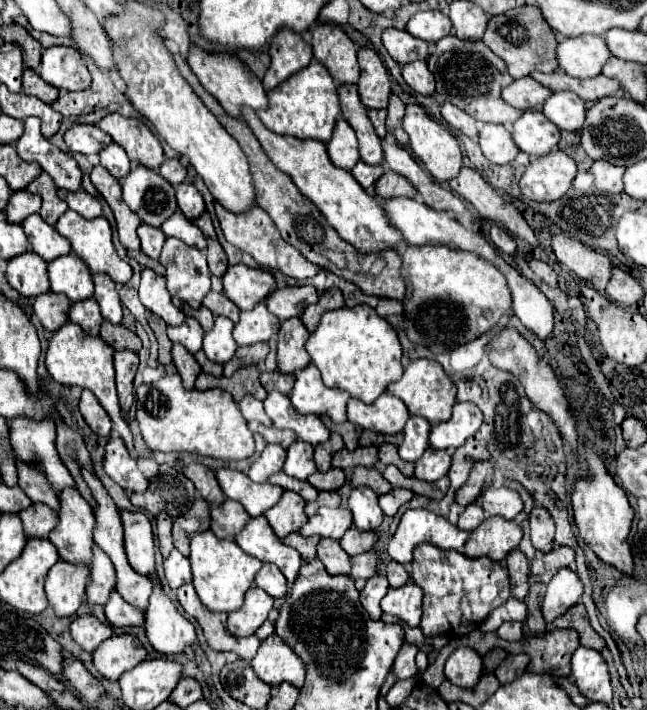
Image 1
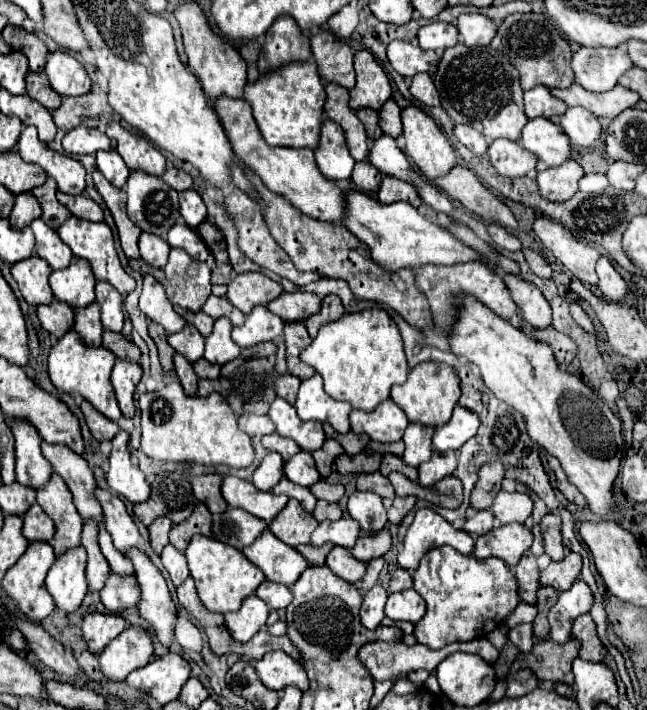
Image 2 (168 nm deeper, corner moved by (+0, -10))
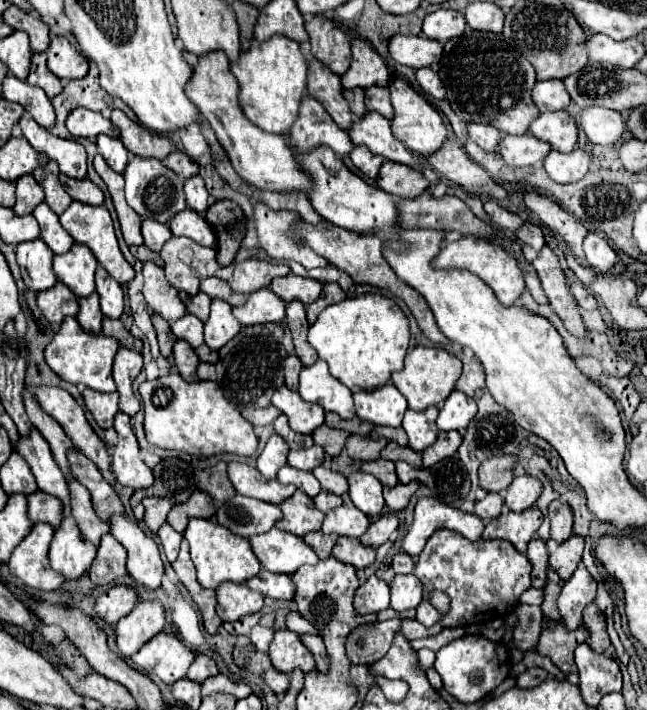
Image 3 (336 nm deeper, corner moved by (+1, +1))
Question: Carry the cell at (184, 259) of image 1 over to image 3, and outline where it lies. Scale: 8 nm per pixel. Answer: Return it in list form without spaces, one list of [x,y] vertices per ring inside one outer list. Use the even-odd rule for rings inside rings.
[[[171,237],[161,249],[161,259],[165,261],[163,269],[165,269],[169,285],[173,285],[175,289],[185,291],[189,295],[197,295],[201,281],[207,279],[207,263],[215,259],[215,249],[201,247],[187,237]]]

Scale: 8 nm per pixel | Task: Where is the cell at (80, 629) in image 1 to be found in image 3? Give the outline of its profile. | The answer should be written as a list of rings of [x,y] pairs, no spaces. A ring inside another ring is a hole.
[[[117,585],[105,591],[95,601],[95,611],[99,619],[103,619],[107,625],[115,625],[121,617],[125,617],[135,607],[137,595],[127,585]]]

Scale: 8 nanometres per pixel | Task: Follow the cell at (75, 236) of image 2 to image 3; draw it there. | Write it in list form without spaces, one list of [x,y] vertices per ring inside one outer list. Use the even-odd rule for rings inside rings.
[[[73,201],[73,203],[61,213],[59,219],[61,219],[61,225],[65,227],[65,231],[67,231],[77,243],[83,243],[83,245],[87,245],[87,247],[93,251],[93,255],[97,257],[99,265],[101,265],[103,269],[107,269],[113,279],[117,279],[121,285],[133,281],[135,269],[125,261],[125,257],[123,257],[123,253],[121,253],[121,249],[119,249],[111,215],[109,215],[109,211],[107,211],[105,207],[93,207],[93,205],[85,205],[85,203]]]

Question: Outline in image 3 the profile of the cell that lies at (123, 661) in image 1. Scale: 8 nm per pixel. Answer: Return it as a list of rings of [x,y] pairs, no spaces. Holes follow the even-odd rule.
[[[137,603],[135,609],[129,615],[125,615],[115,627],[115,643],[121,655],[131,657],[133,653],[137,653],[145,643],[149,643],[155,635],[163,631],[163,625],[165,611],[161,603]]]

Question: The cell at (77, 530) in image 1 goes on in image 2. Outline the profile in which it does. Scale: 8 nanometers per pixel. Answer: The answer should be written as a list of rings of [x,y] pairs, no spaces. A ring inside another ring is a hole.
[[[52,472],[50,480],[42,488],[38,488],[38,504],[54,520],[56,534],[52,536],[50,544],[56,556],[64,554],[68,548],[80,546],[82,518],[72,502],[70,490],[58,474]]]

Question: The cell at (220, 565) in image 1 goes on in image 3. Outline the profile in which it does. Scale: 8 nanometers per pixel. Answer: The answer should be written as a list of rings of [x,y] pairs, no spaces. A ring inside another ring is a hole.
[[[193,519],[193,521],[189,521],[183,535],[191,547],[191,559],[193,559],[195,569],[197,569],[197,581],[205,589],[215,591],[225,581],[243,583],[251,577],[255,577],[261,569],[259,559],[251,551],[249,539],[243,539],[243,537],[229,533],[229,529],[225,529],[219,523],[213,523],[209,519]]]

